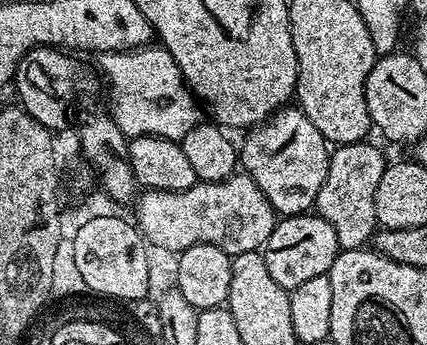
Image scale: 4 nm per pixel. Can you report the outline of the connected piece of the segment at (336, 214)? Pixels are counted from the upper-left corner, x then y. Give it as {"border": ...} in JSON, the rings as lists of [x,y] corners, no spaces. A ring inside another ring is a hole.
{"border":[[[369,142],[342,143],[330,154],[329,172],[315,204],[316,214],[322,215],[335,229],[343,251],[364,248],[379,227],[375,217],[375,189],[379,189],[379,177],[383,177],[387,158]]]}

